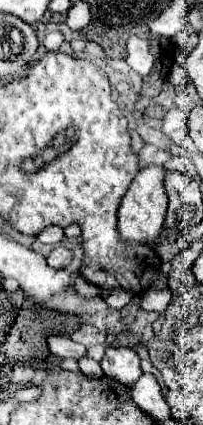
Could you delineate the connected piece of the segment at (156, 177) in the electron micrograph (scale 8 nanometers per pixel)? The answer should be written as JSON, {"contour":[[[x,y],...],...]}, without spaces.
{"contour":[[[148,165],[140,169],[140,173],[134,177],[118,209],[118,231],[122,239],[150,245],[158,237],[158,233],[162,231],[166,205],[168,205],[166,191],[164,191],[164,177],[166,177],[166,171],[164,167],[158,167],[158,165]]]}

